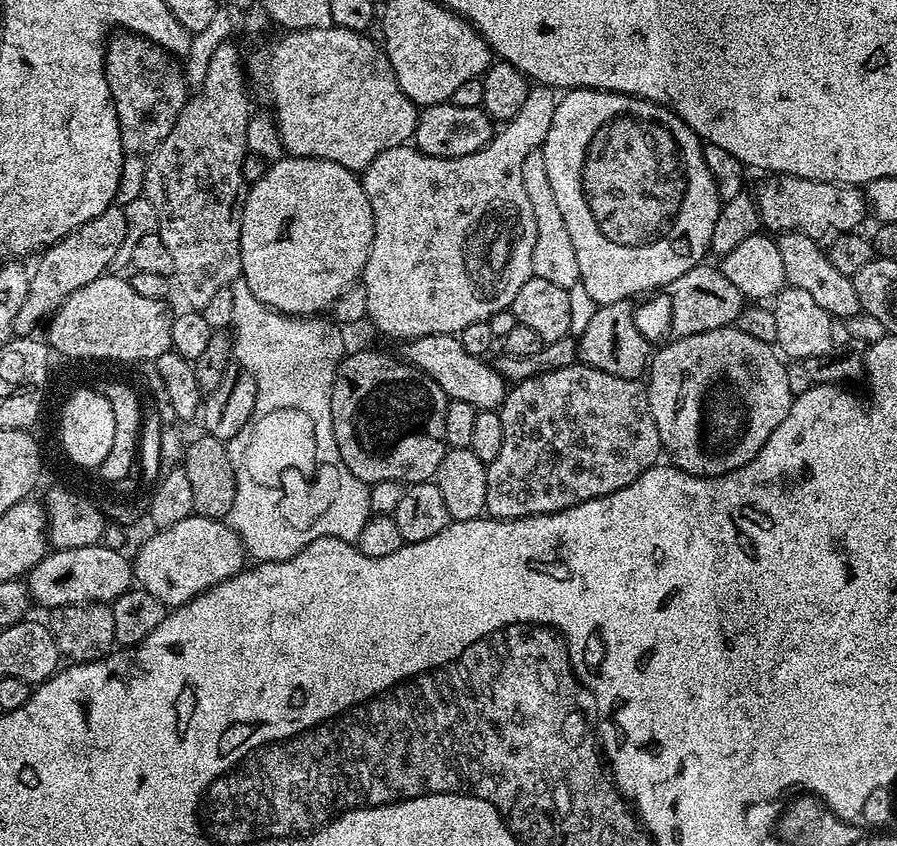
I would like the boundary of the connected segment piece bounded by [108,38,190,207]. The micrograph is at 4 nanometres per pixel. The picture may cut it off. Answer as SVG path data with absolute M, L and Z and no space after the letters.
M122 38L112 44L108 56L108 76L112 86L116 88L114 94L118 98L118 110L122 116L124 126L124 142L126 142L126 172L119 179L118 190L115 192L114 202L117 207L124 207L143 195L145 175L142 173L144 154L160 145L171 133L175 124L174 106L181 108L186 104L182 94L190 94L190 90L182 90L180 76L168 66L171 55L160 45L145 39L142 44L136 44L128 38Z

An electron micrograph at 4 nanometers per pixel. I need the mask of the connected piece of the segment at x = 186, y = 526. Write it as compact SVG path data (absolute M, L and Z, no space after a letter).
M193 514L153 533L134 555L134 580L161 600L165 609L180 608L246 567L244 544L223 519L211 520Z

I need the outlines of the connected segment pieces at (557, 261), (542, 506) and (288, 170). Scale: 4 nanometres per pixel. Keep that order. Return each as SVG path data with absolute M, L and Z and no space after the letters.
M537 150L526 154L526 162L522 165L522 186L526 186L526 198L530 198L530 206L534 209L536 241L532 274L538 278L546 278L546 282L554 282L554 286L573 288L580 282L578 258L574 254L574 242L570 242L570 230L566 230L562 210L558 210L558 201L554 199L550 177L546 174L543 151Z
M577 362L562 370L539 372L525 380L513 383L507 389L504 403L498 409L502 418L502 451L498 458L488 465L488 485L486 486L486 512L493 520L521 520L527 516L541 516L551 512L561 512L575 504L586 502L590 498L598 498L606 494L614 494L614 490L622 490L634 482L646 470L653 468L662 456L662 445L658 426L654 422L654 414L650 410L648 389L640 380L627 380L614 374L606 374L606 370L591 368L589 364Z
M285 155L283 160L269 163L266 174L258 178L247 189L244 209L241 210L241 272L246 278L246 286L250 286L250 294L258 298L266 307L275 312L281 312L283 316L303 316L305 318L316 318L327 313L333 307L336 300L364 275L364 267L370 258L370 246L374 242L374 214L370 206L370 198L366 198L366 190L361 177L351 172L346 166L338 166L338 162L319 160L309 156Z

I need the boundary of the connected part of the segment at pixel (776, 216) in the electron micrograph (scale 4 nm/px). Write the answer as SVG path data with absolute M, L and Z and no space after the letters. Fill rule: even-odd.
M783 174L763 177L760 189L754 192L760 223L769 233L797 232L821 242L852 234L870 212L863 187L855 184L832 184L828 180L811 180ZM769 228L769 229L768 229Z

